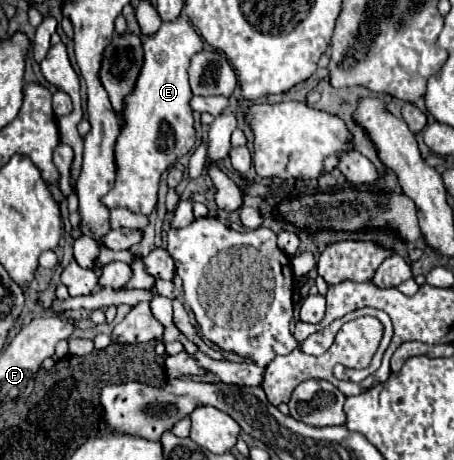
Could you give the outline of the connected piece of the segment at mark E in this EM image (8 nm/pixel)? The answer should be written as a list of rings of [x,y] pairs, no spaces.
[[[179,17],[177,21],[163,23],[163,27],[157,31],[157,35],[149,37],[143,43],[145,51],[145,61],[143,69],[139,73],[139,79],[135,83],[135,89],[125,97],[125,107],[123,107],[123,129],[121,135],[117,137],[115,143],[115,161],[117,161],[117,181],[115,187],[101,199],[107,209],[129,209],[131,213],[141,213],[141,215],[151,215],[157,207],[157,195],[159,195],[159,179],[161,173],[165,173],[175,161],[179,161],[183,155],[187,155],[197,139],[195,127],[193,127],[193,111],[191,111],[191,87],[187,81],[187,67],[189,59],[203,49],[203,41],[193,29],[189,21]]]

